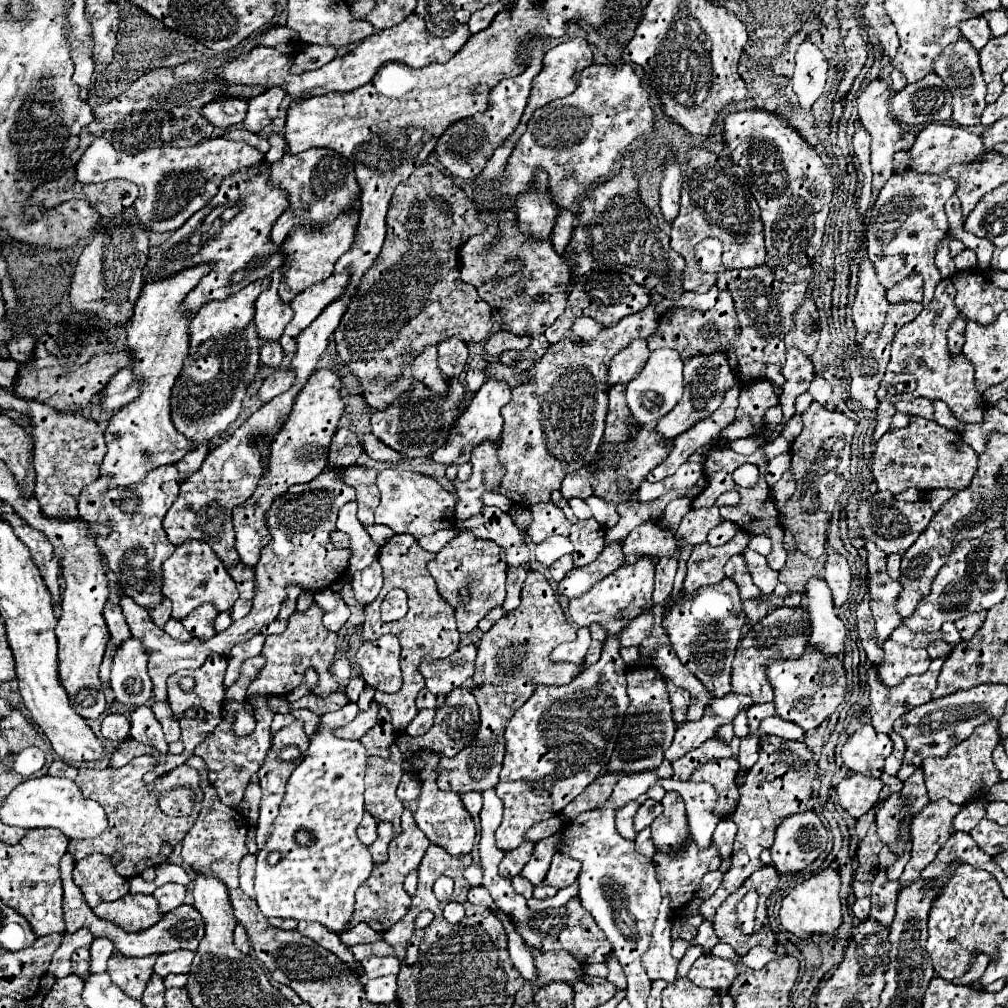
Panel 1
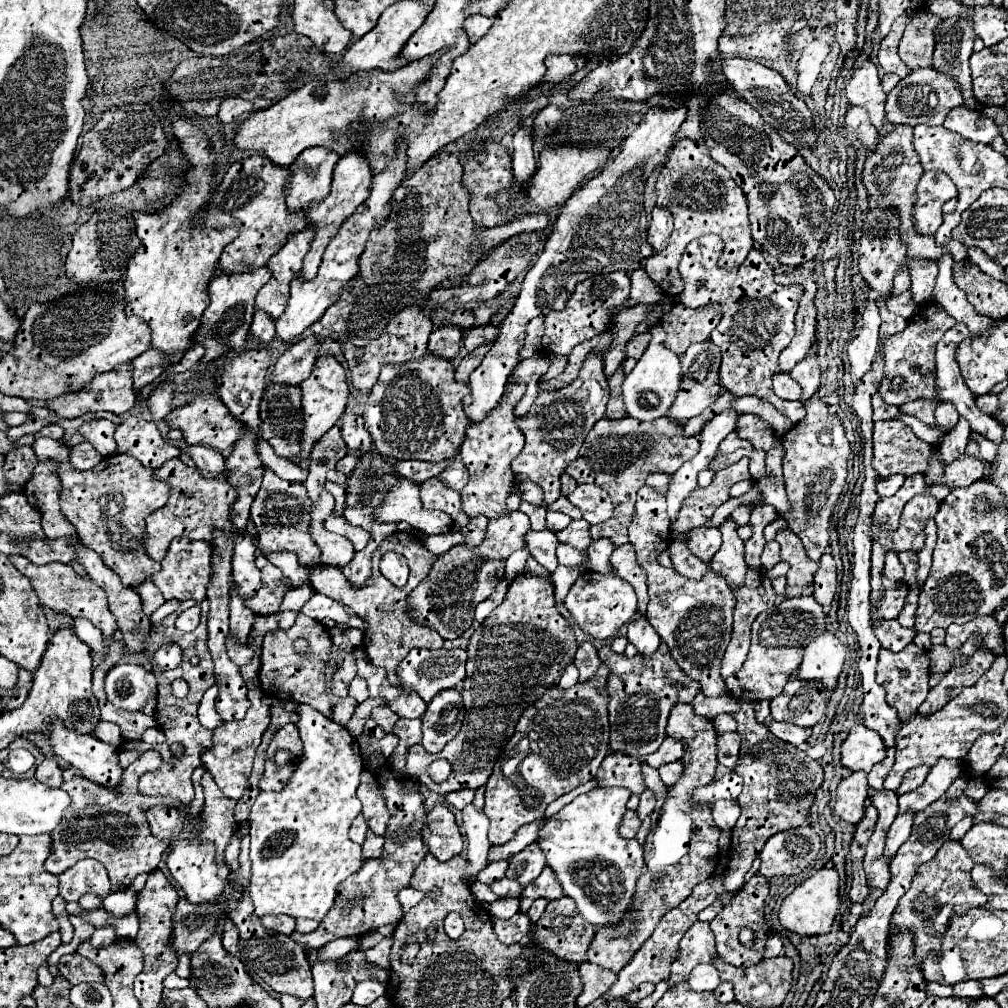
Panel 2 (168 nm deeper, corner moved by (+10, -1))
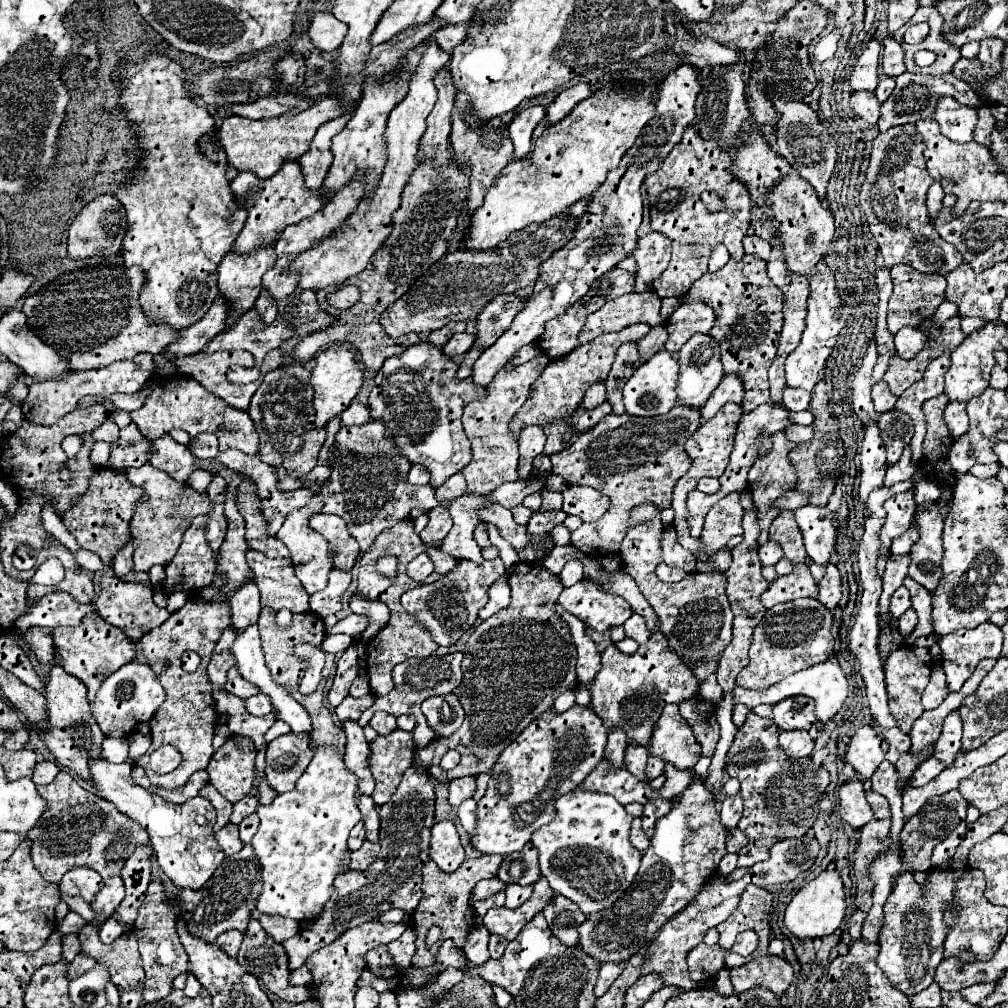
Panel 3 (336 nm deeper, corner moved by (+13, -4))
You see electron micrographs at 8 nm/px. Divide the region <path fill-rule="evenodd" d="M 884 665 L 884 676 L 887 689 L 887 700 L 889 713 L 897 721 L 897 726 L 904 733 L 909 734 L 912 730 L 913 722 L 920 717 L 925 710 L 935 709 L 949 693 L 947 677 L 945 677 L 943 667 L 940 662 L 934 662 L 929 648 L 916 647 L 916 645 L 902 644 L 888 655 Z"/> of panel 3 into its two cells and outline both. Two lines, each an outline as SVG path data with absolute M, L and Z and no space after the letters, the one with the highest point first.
M902 644L888 655L884 665L884 676L887 689L889 713L897 721L897 726L904 733L909 734L913 722L925 711L921 697L929 683L931 670L935 663L929 648L916 647L916 645Z
M935 662L931 670L929 683L925 687L921 697L924 709L935 709L944 701L948 693L947 677L945 677L943 667L940 662Z

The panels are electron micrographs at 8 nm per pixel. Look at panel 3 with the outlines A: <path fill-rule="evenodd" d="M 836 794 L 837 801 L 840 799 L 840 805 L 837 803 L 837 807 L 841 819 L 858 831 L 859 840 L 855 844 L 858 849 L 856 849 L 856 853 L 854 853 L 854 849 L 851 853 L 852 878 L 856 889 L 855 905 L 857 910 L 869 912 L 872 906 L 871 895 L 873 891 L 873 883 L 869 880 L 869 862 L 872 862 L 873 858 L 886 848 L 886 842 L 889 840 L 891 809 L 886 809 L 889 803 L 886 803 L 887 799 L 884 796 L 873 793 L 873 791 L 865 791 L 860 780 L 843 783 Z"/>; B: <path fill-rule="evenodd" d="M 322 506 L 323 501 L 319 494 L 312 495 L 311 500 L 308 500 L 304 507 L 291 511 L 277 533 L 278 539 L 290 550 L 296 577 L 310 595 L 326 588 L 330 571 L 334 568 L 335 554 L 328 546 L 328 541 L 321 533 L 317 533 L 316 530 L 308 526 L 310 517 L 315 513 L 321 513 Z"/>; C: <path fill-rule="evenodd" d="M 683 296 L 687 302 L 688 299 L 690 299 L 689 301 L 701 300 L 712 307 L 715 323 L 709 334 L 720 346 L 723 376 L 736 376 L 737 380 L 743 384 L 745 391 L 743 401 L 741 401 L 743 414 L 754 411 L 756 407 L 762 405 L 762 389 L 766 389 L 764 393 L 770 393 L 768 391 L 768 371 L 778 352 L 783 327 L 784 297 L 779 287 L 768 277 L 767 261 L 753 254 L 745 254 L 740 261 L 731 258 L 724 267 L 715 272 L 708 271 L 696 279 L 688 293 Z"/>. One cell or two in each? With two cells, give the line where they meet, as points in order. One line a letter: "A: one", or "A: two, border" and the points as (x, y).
A: two, border (865, 791), (865, 799), (871, 809), (872, 817), (857, 830)
B: one
C: one

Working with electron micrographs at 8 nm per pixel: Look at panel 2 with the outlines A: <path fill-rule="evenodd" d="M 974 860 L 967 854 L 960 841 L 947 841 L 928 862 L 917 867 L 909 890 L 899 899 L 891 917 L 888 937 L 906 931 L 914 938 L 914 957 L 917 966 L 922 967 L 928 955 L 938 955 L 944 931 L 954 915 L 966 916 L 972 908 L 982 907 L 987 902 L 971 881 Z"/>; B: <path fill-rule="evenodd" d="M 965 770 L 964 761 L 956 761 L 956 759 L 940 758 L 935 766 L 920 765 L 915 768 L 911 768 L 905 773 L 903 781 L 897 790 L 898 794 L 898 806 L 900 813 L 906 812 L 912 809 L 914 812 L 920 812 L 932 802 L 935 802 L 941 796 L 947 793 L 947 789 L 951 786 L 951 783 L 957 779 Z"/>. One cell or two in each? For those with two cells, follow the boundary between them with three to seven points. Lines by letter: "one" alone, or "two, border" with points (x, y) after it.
A: one
B: two, border (931, 767), (926, 778), (914, 790), (898, 795)

